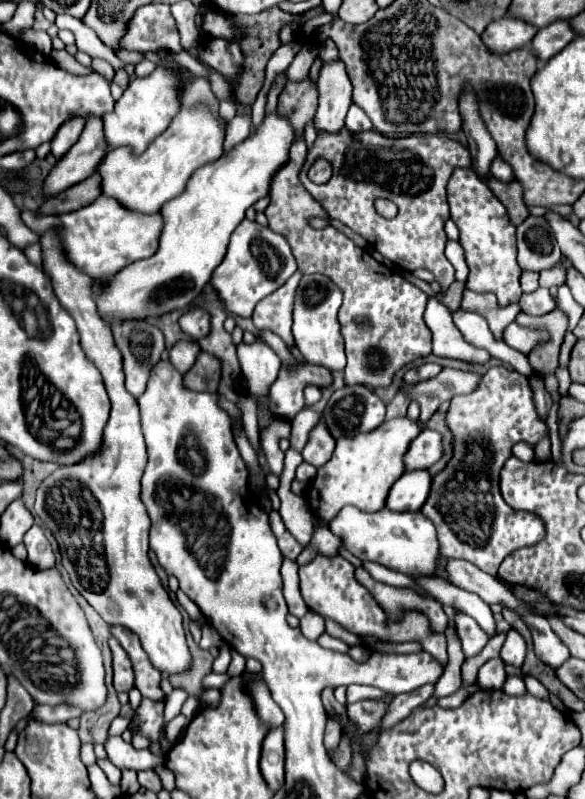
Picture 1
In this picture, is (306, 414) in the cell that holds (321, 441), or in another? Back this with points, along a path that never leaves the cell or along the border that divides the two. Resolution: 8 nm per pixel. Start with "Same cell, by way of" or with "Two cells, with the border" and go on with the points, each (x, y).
Two cells, with the border (301, 452), (304, 450), (304, 447), (308, 444), (310, 433), (316, 428), (316, 425), (319, 425), (319, 422), (321, 422)

